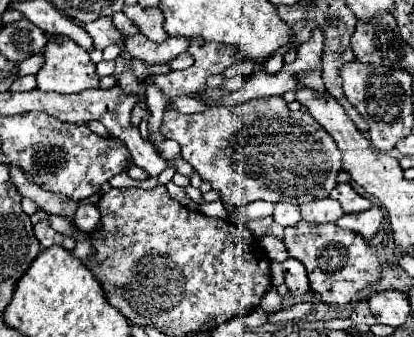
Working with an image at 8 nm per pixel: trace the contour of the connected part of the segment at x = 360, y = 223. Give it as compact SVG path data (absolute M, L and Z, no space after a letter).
M374 205L372 209L358 213L358 215L342 215L336 225L340 229L350 229L350 231L362 235L366 241L370 241L378 233L380 221L382 221L382 209L380 209L380 205Z

